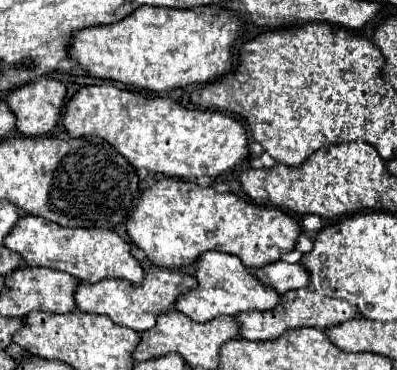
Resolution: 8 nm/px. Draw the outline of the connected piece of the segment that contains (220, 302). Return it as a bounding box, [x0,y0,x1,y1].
[176,251,280,321]

